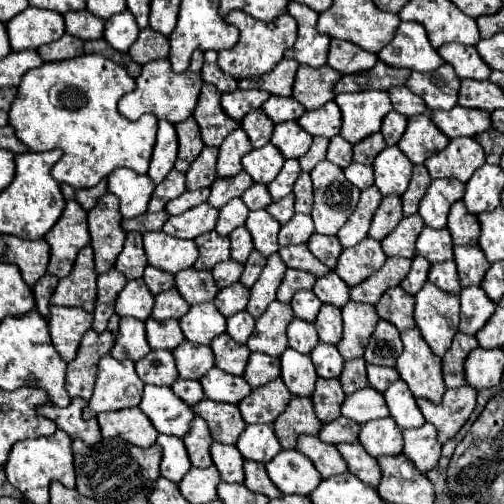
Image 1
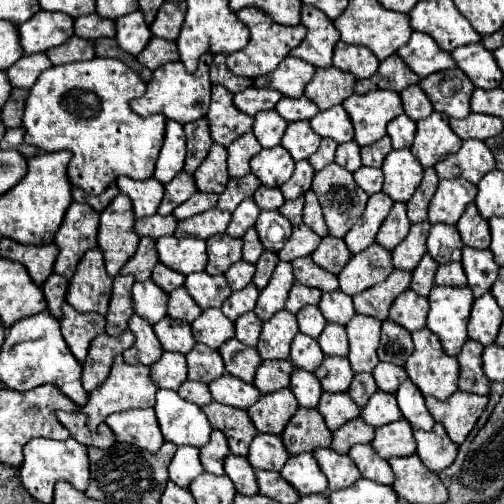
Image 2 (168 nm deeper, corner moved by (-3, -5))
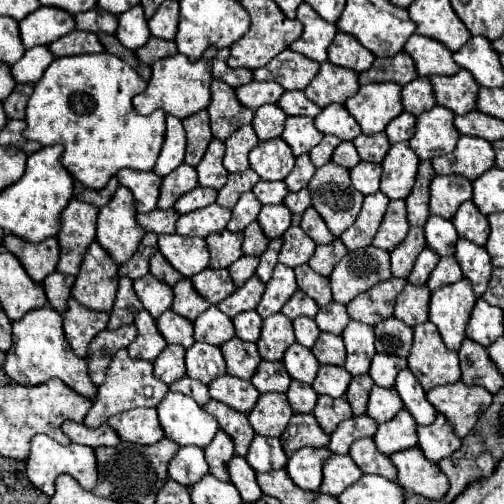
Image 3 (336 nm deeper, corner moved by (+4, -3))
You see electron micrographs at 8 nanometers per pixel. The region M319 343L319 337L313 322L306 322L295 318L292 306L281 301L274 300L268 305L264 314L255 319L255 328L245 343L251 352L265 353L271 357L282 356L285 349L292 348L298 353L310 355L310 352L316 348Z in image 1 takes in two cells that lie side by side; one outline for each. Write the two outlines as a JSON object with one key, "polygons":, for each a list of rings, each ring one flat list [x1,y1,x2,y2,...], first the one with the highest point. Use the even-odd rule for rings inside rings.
{"polygons":[[[274,300,264,314,255,319,254,331,245,345,251,352,280,358,285,349,289,348,287,328,293,319,295,315,292,306]],[[295,318,290,322,287,328,287,341,289,348,305,355,316,348,319,343,319,337,313,322,306,322]]]}

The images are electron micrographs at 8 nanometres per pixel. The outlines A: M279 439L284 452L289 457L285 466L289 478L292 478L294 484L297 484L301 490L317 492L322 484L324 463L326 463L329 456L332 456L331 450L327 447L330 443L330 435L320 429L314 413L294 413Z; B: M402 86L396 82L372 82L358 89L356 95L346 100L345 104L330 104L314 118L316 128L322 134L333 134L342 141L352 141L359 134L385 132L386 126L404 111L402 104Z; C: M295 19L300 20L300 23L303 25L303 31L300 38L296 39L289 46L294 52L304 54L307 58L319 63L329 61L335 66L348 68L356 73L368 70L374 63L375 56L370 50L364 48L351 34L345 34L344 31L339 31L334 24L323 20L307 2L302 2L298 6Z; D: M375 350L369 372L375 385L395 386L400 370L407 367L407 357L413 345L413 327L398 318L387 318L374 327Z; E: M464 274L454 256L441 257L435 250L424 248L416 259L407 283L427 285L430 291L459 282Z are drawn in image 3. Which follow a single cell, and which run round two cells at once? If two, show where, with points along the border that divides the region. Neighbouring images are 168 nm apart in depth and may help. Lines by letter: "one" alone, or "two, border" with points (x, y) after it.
A: two, border (326, 447), (305, 446), (296, 450), (289, 457)
B: two, border (345, 104), (347, 111), (363, 133)
C: two, border (339, 31), (327, 47), (327, 60)
D: two, border (377, 353), (392, 353), (406, 358)
E: two, border (441, 257), (429, 273), (426, 281), (427, 284)

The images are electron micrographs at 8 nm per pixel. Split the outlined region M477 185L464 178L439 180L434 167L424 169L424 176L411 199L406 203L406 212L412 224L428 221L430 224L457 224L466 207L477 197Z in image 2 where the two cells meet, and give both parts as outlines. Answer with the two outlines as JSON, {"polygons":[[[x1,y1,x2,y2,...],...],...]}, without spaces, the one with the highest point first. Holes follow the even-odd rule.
{"polygons":[[[434,167,424,169,424,176,411,199,406,203,406,212,412,224,428,221,428,206,440,182]],[[464,178,443,179,428,206,430,224,457,224,466,207,477,197,477,185]]]}

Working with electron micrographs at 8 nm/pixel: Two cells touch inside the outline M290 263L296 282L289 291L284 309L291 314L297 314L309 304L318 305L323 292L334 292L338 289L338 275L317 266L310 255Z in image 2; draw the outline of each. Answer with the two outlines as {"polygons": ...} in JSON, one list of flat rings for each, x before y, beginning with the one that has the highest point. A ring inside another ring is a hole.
{"polygons":[[[310,255,302,256,290,263,296,281,302,282,305,286,319,288,322,292,334,292,338,289,338,275,317,266]],[[296,281,289,291,284,309,291,314,297,314,304,306,318,305,322,294,323,292,319,288,305,286,302,282]]]}

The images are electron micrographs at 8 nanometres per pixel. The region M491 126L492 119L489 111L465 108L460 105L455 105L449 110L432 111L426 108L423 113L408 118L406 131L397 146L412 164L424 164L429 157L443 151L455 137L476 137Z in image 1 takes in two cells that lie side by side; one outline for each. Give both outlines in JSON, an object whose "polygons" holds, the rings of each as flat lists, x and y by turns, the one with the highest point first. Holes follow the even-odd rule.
{"polygons":[[[455,105,449,110,436,110,431,113,432,122,449,139,455,137,476,137,492,126,489,111,465,108]],[[431,109,408,118,406,131,397,146,412,164,424,164,429,157,440,153,451,139,446,137,432,122]]]}

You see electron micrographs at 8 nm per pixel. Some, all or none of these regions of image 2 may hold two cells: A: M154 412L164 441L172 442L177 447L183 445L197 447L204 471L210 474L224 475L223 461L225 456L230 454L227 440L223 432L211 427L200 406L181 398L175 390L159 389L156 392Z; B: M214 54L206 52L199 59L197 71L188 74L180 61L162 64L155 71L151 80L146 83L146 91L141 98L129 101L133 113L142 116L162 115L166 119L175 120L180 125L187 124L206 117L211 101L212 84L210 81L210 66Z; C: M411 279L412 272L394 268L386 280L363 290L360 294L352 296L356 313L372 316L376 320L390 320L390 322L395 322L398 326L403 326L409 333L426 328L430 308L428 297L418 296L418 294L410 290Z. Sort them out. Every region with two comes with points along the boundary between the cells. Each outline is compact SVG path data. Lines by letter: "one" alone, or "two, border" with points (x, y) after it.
A: two, border (213, 428), (206, 442), (198, 448)
B: one
C: two, border (409, 289), (405, 289), (390, 304), (387, 318)

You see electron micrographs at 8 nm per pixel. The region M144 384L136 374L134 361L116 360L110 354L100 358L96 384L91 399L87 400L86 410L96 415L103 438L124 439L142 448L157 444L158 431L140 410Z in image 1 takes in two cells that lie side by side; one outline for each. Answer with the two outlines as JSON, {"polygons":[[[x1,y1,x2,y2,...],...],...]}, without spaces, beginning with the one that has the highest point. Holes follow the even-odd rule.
{"polygons":[[[105,354,98,362,98,376,86,410,98,416,103,412,139,407,144,384,136,374,134,361,116,360]],[[140,406,99,413,96,418,103,438,124,439,142,448,157,444,158,431]]]}

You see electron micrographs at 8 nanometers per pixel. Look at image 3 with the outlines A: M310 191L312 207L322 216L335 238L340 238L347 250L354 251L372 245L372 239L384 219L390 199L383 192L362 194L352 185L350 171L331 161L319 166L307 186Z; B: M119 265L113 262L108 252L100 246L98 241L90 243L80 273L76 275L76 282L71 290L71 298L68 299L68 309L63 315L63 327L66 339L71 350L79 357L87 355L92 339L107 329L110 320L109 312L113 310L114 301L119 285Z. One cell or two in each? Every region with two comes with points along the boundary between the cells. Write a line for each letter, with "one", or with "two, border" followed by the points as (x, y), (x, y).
A: two, border (365, 196), (355, 219), (339, 237)
B: two, border (71, 297), (90, 308), (108, 313)

